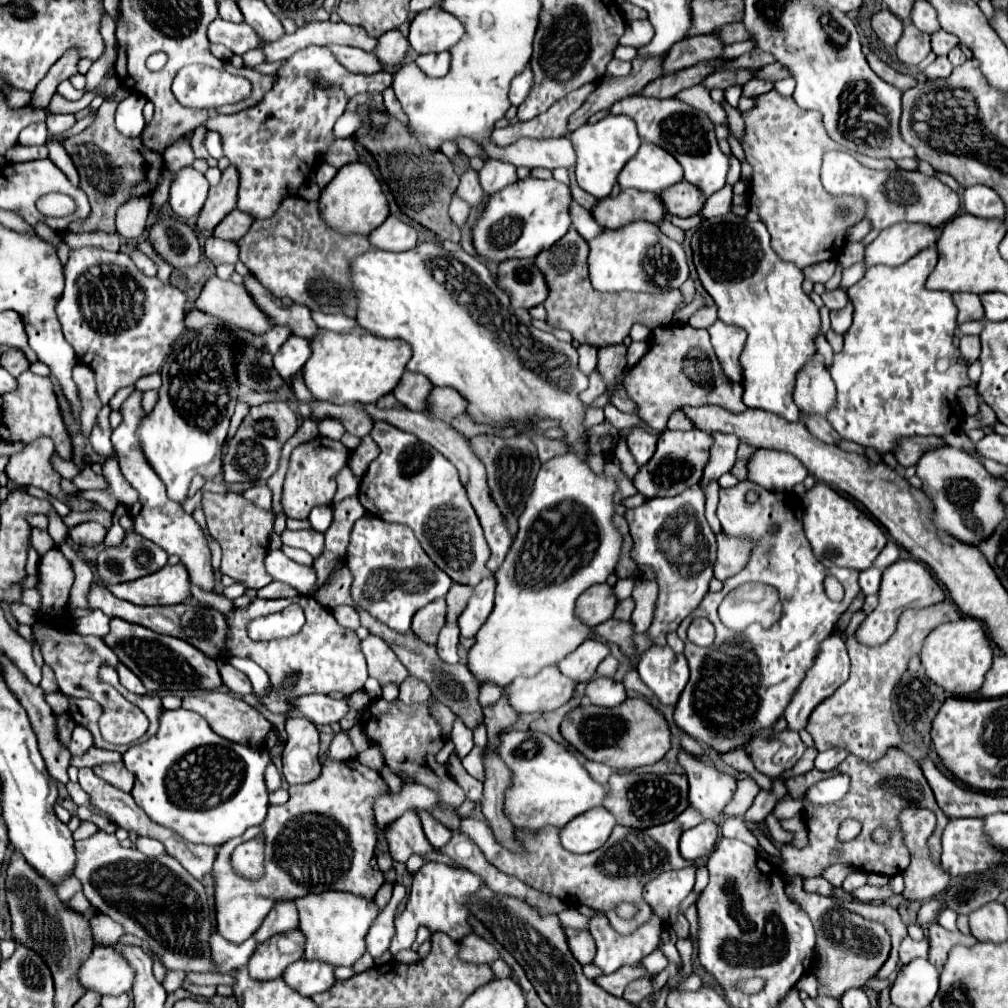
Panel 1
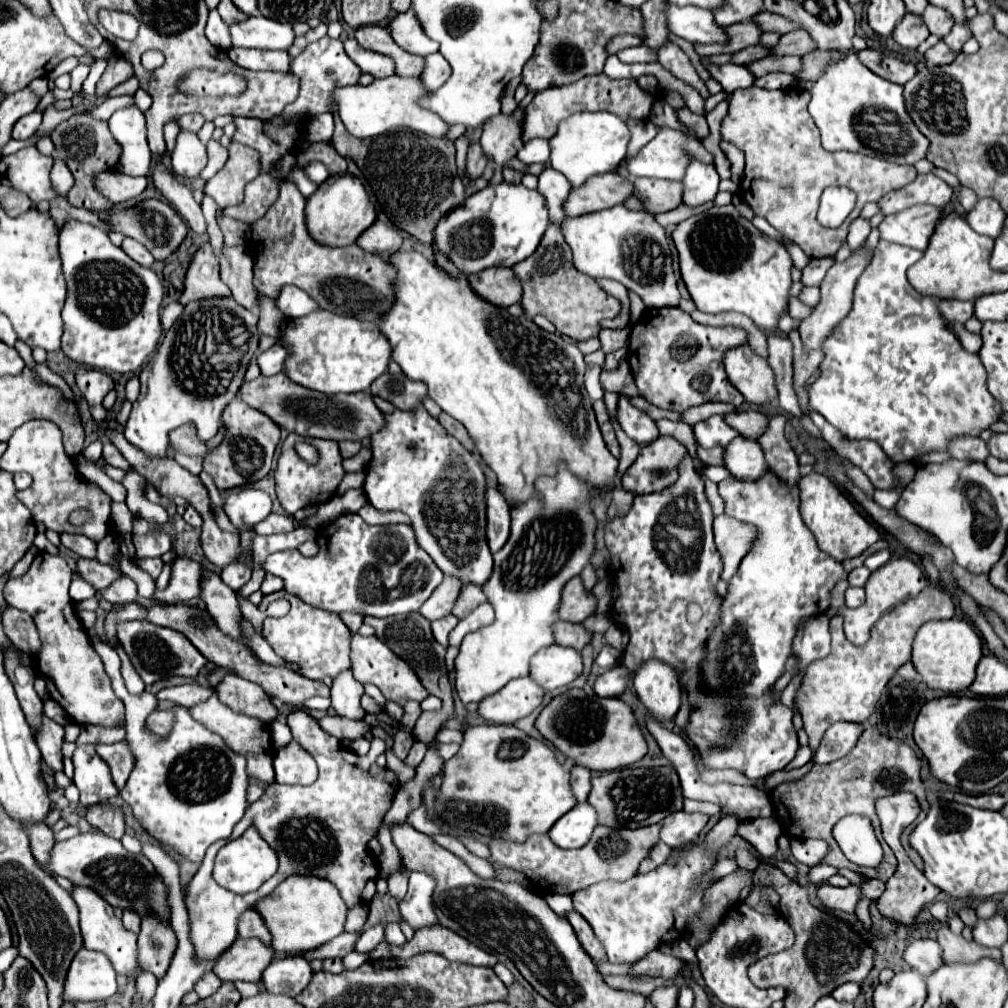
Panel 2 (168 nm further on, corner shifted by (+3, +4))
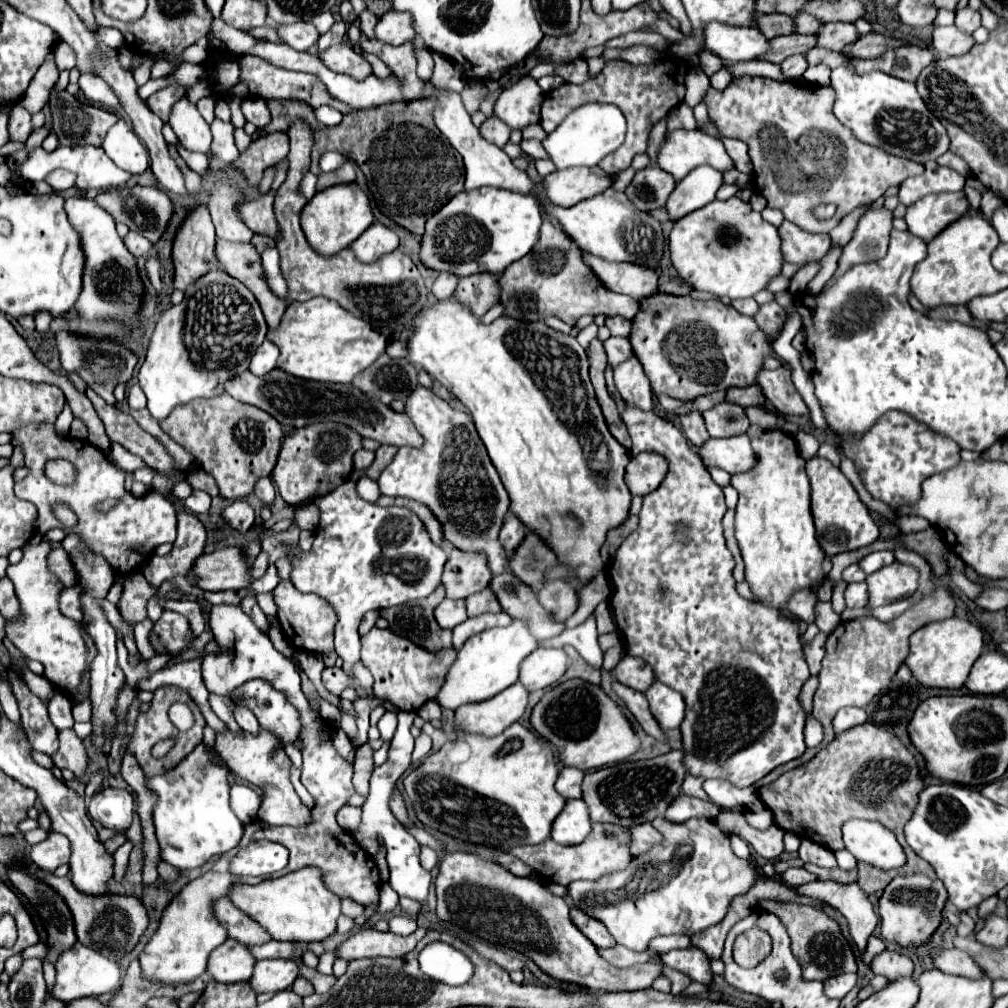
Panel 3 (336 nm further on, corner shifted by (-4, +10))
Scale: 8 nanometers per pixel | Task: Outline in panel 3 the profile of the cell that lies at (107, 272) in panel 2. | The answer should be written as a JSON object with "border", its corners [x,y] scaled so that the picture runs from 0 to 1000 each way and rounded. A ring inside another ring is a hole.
{"border":[[[67,196],[63,206],[69,222],[79,234],[83,250],[81,290],[73,302],[75,312],[87,319],[119,319],[125,323],[133,337],[139,337],[145,329],[145,323],[139,317],[143,304],[143,280],[137,270],[135,256],[127,250],[127,246],[123,246],[123,240],[115,230],[111,214],[107,214],[103,206],[87,196]]]}

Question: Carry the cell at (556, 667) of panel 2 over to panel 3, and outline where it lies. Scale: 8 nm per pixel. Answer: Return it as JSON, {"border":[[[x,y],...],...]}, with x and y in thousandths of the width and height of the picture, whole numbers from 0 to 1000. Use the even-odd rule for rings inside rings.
{"border":[[[534,643],[516,661],[516,677],[524,687],[550,681],[563,665],[563,649],[558,643]]]}

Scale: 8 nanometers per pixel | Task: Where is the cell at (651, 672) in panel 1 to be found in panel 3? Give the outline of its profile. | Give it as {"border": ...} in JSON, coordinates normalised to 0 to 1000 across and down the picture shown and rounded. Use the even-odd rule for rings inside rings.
{"border":[[[651,675],[641,685],[641,692],[643,692],[645,704],[647,704],[649,712],[653,714],[653,718],[657,720],[657,724],[675,720],[675,716],[679,712],[679,692],[675,687],[667,685],[661,679]]]}

